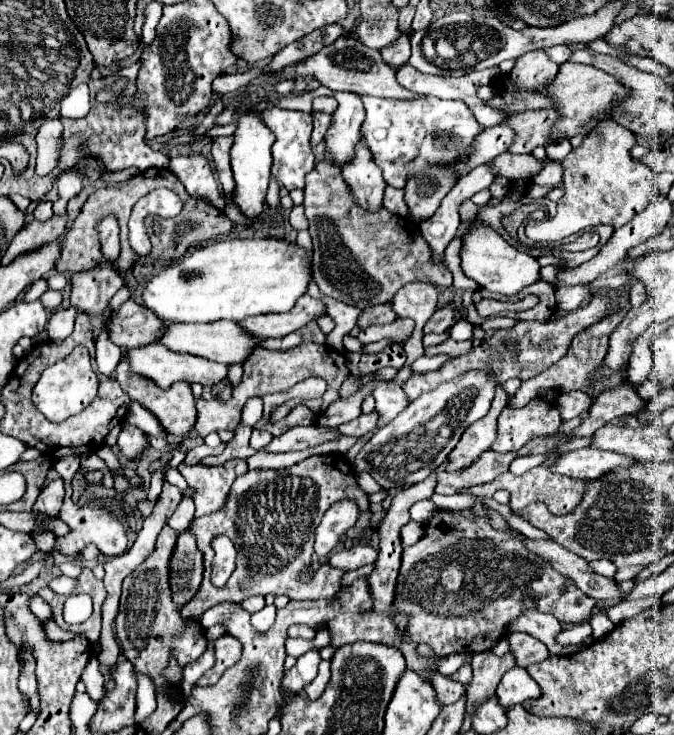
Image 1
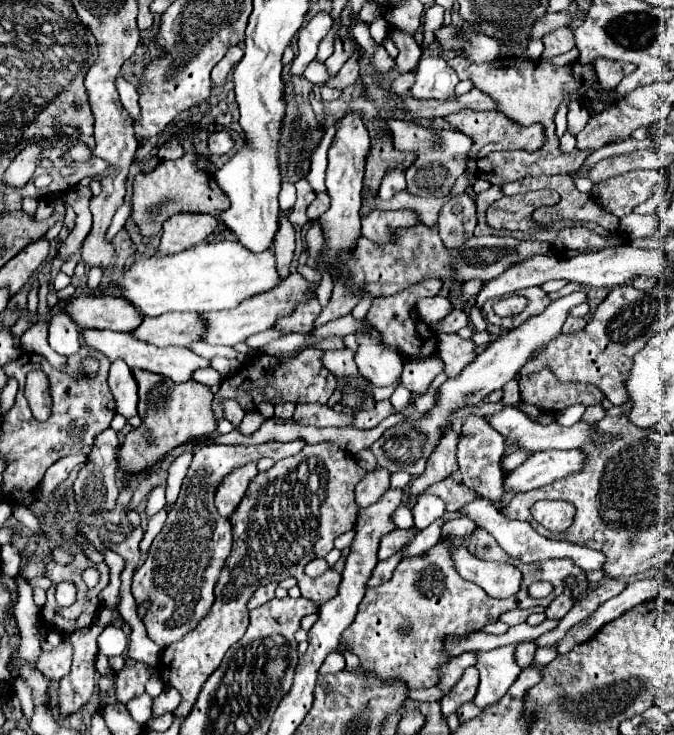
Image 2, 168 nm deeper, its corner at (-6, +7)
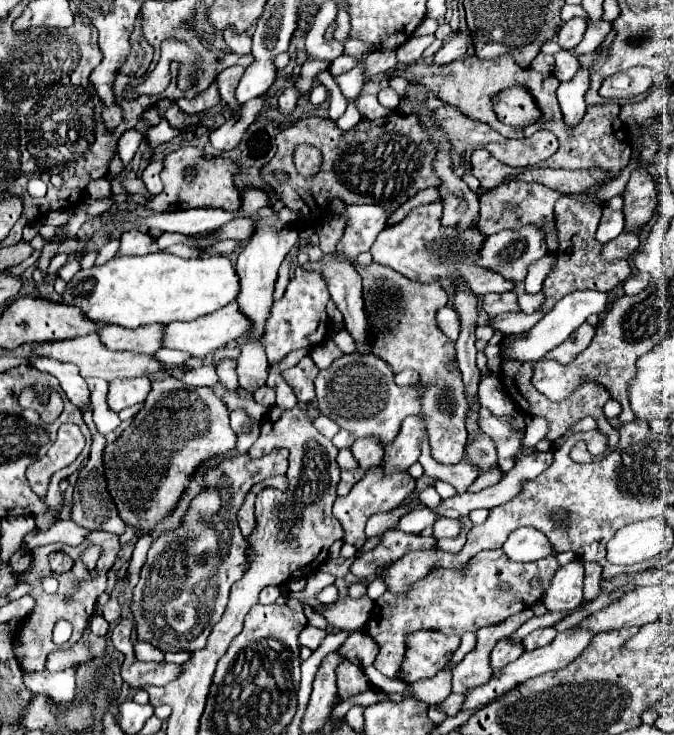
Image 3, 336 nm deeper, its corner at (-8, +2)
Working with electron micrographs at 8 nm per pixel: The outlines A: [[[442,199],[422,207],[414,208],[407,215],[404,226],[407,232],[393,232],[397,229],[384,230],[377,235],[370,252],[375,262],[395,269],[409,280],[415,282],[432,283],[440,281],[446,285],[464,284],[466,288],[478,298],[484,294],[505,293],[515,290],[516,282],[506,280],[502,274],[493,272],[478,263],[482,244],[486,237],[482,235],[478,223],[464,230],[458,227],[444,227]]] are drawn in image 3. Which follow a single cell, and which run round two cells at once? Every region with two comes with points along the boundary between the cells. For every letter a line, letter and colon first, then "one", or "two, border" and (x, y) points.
A: one

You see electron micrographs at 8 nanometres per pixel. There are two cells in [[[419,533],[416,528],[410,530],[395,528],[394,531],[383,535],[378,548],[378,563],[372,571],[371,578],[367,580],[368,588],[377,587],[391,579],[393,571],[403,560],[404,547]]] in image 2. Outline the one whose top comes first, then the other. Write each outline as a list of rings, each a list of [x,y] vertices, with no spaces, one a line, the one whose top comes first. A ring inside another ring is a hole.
[[[395,528],[394,531],[390,531],[383,535],[380,539],[378,548],[378,560],[384,560],[391,558],[391,555],[397,553],[401,549],[404,549],[410,541],[419,534],[419,530],[412,528],[410,530],[403,530]]]
[[[403,549],[397,551],[391,555],[391,558],[378,560],[377,565],[375,565],[371,578],[367,580],[367,587],[373,588],[377,587],[379,584],[387,583],[387,580],[391,579],[393,571],[399,566],[399,562],[403,560]]]

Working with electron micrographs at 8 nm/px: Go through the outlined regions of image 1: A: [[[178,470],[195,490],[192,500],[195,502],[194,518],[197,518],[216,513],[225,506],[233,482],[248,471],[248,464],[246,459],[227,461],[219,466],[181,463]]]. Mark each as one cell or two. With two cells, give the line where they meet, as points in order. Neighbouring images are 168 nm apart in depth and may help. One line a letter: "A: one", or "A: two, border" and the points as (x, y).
A: one

